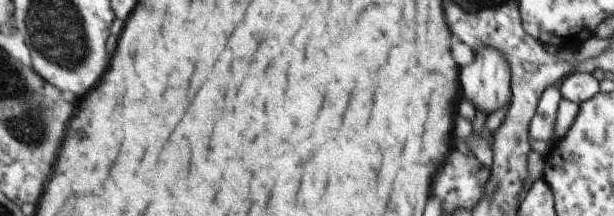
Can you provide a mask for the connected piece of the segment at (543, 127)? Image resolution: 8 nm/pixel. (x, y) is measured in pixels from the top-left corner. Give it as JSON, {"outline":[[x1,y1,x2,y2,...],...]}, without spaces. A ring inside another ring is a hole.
{"outline":[[562,82,552,85,540,103,538,113,531,124,531,136,538,141,551,143,556,135,556,121,560,103,565,99,562,93]]}

